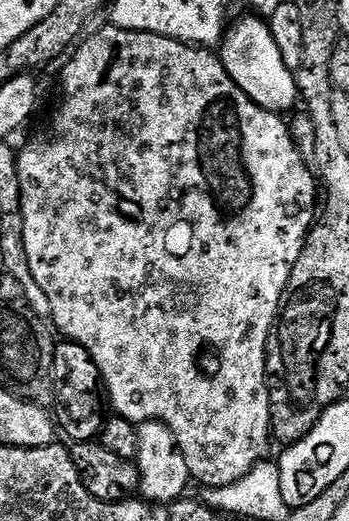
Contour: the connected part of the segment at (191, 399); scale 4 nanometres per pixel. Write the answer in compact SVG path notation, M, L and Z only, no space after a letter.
M109 25L109 26L107 26L107 27L106 27L106 28L104 28L104 30L103 30L103 31L102 31L102 32L100 32L100 33L96 33L96 35L95 35L95 36L92 36L92 37L89 37L89 38L87 38L87 39L86 39L86 40L85 40L85 42L83 42L83 43L82 43L82 44L81 44L81 46L79 46L79 47L78 47L78 48L77 48L77 50L75 50L75 51L74 51L74 52L73 52L73 54L71 54L71 55L70 55L70 56L69 56L69 59L70 59L70 64L68 64L68 65L67 65L67 67L66 67L66 68L64 68L64 69L63 69L63 71L62 71L62 95L63 95L63 97L64 97L64 98L66 98L66 100L64 100L64 101L63 101L63 103L62 103L62 104L60 104L60 105L59 105L59 107L58 107L58 116L56 116L56 117L55 117L55 119L54 119L54 120L52 120L52 121L51 121L51 123L50 123L50 140L46 140L46 139L42 139L42 140L40 140L40 141L39 141L39 143L30 143L30 144L28 144L28 145L27 145L27 147L26 147L26 148L24 148L24 149L23 149L23 151L22 151L22 152L21 152L21 151L20 151L20 150L19 150L19 151L18 151L18 152L17 152L17 155L16 155L16 162L17 162L17 165L18 165L18 180L19 180L19 181L20 181L20 189L21 189L21 190L22 190L22 250L23 250L23 252L24 252L24 254L25 254L25 256L26 256L26 260L27 260L27 261L28 261L28 265L29 265L29 266L30 266L30 277L31 277L31 280L32 280L32 283L33 283L33 286L34 286L34 287L35 287L35 288L36 288L36 287L37 287L37 286L38 286L38 287L39 287L39 289L40 289L40 290L42 290L42 295L43 295L43 297L44 297L44 298L46 298L46 303L47 303L47 305L48 305L48 306L50 306L50 315L51 315L51 316L50 316L50 315L49 315L49 318L50 318L50 319L51 319L51 320L52 320L52 323L53 323L53 319L52 319L52 318L54 318L54 323L55 323L55 324L54 324L54 323L53 323L53 326L54 326L54 327L55 327L55 328L57 328L57 327L56 327L56 326L58 326L58 327L59 327L59 329L60 329L60 330L62 330L62 331L63 331L63 333L64 333L64 334L66 334L66 335L63 335L63 336L65 336L65 338L66 338L66 339L67 339L67 340L69 340L69 342L71 342L71 343L78 343L78 344L80 344L80 346L81 346L81 347L82 347L82 348L84 348L84 349L85 349L85 350L86 350L86 351L87 351L87 352L88 352L88 353L89 353L89 354L90 354L90 356L91 356L91 357L92 357L92 361L93 361L93 362L94 362L94 364L95 364L95 365L97 365L97 367L98 367L98 371L99 371L99 373L101 373L101 375L102 375L102 386L103 386L103 388L104 388L104 395L105 395L105 398L106 398L106 399L107 399L107 400L108 400L108 403L109 403L109 406L110 406L110 403L111 403L111 405L112 405L112 406L114 406L114 408L112 408L112 411L113 411L113 414L115 414L115 415L119 415L119 416L120 416L120 417L124 417L124 418L125 418L125 419L127 419L127 420L128 420L128 421L129 421L129 423L132 423L132 424L135 424L135 425L139 425L139 424L142 424L142 423L146 423L146 422L158 422L158 423L162 423L162 424L163 424L163 425L164 425L164 426L166 426L166 427L167 427L167 429L168 429L168 430L170 430L170 431L171 431L171 433L172 433L172 434L173 434L173 435L174 435L174 439L175 439L175 441L176 441L176 443L177 443L177 445L178 445L178 448L179 448L179 450L181 450L181 451L182 451L182 455L183 455L183 457L184 457L184 461L186 461L186 462L187 462L187 465L188 465L188 469L189 469L189 470L190 470L190 477L191 477L191 480L193 480L193 482L194 482L194 483L195 483L195 484L196 484L196 483L197 483L197 482L198 482L198 483L203 483L203 485L204 485L204 486L206 486L206 487L211 487L211 489L217 489L217 488L219 488L219 487L223 487L223 486L224 486L224 485L232 485L232 484L233 484L233 483L235 483L235 482L236 482L236 481L240 481L240 477L244 477L244 476L245 476L245 475L246 475L246 474L248 474L248 472L250 472L250 470L252 470L252 469L253 469L253 467L255 467L255 466L256 466L256 464L258 464L258 463L261 463L261 462L263 462L263 460L265 460L265 459L266 459L266 458L267 458L267 455L266 455L266 450L268 450L268 449L269 449L269 447L270 447L270 443L271 443L271 444L272 444L272 432L271 432L271 429L270 429L270 390L269 390L269 389L267 389L267 388L266 388L266 353L267 353L267 350L268 350L268 344L269 344L269 342L270 342L270 340L271 340L271 338L272 338L272 332L273 332L273 331L274 331L274 330L275 330L275 327L276 327L276 320L277 320L277 318L278 318L278 316L279 316L279 314L280 314L280 308L281 308L281 306L282 306L282 304L283 304L283 302L284 302L284 296L285 296L285 294L286 294L286 286L287 286L287 285L288 285L288 281L289 281L289 280L290 280L290 274L291 274L291 273L292 273L292 269L293 269L293 268L294 268L294 266L295 266L295 265L296 265L296 261L297 261L297 260L298 260L298 258L299 258L299 257L300 257L300 253L301 253L301 252L302 252L302 248L303 248L303 246L304 246L304 244L305 244L305 242L306 242L306 236L307 236L307 235L309 235L309 234L310 234L310 228L311 228L311 226L312 226L312 224L313 224L313 223L314 223L314 222L315 222L315 219L316 219L316 211L315 211L315 215L314 215L314 183L315 183L315 184L316 184L316 175L315 175L315 172L314 172L314 171L313 171L313 170L311 170L311 168L310 168L310 167L309 167L309 166L308 166L308 163L307 163L307 160L306 160L306 159L305 159L305 158L304 158L304 156L303 156L303 154L302 154L302 152L301 152L301 151L299 151L299 150L298 150L298 146L297 146L297 145L296 145L296 144L294 144L294 138L292 138L292 137L291 137L291 136L290 136L290 129L289 129L289 126L288 126L288 123L287 123L287 120L285 120L285 121L284 121L284 120L282 120L282 119L285 119L285 118L283 118L283 116L282 116L282 115L281 115L281 114L278 114L278 113L275 113L275 112L272 112L272 111L266 111L266 110L264 110L264 109L263 109L263 108L262 108L262 107L257 107L257 105L256 105L256 104L255 104L255 103L253 103L253 102L252 102L252 101L251 101L251 99L250 99L250 98L248 98L248 96L247 96L247 95L245 95L245 93L244 93L244 92L243 92L243 91L241 91L241 90L240 90L240 88L238 88L238 86L237 86L237 85L236 85L236 84L235 84L235 83L234 83L234 82L233 82L233 81L232 81L232 77L228 77L228 73L227 73L227 72L226 72L226 70L225 70L225 69L224 69L224 65L223 65L223 64L222 64L222 61L221 61L221 58L219 58L219 56L218 56L218 55L217 55L217 54L215 54L215 52L214 52L214 51L213 51L213 50L210 50L210 49L203 49L203 48L201 48L201 47L196 47L196 46L193 46L193 45L191 45L191 44L188 44L188 43L181 43L181 42L180 42L180 41L176 41L176 40L175 40L175 39L169 39L169 38L168 38L168 37L164 37L164 36L163 36L163 35L157 35L157 34L156 34L156 33L144 33L144 32L143 32L143 31L125 31L125 30L124 30L124 29L120 29L120 28L119 28L119 27L115 27L115 26L113 26L113 25Z

